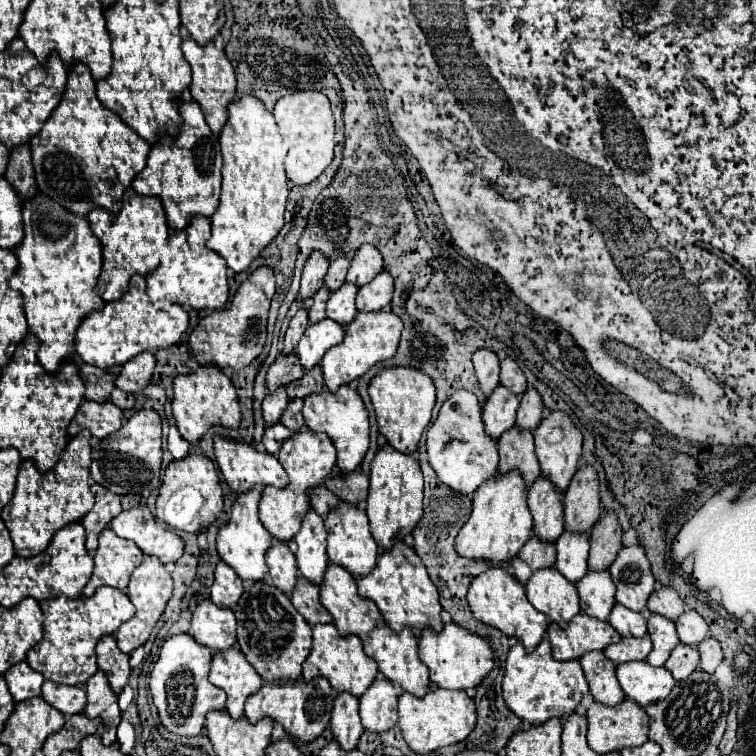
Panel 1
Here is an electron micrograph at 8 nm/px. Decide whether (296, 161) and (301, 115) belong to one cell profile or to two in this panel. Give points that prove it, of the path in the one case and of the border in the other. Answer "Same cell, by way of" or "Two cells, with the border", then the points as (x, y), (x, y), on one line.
Same cell, by way of (302, 148)

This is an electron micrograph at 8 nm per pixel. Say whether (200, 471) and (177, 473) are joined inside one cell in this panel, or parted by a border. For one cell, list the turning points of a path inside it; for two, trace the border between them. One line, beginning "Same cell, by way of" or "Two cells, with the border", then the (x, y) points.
Same cell, by way of (185, 476)

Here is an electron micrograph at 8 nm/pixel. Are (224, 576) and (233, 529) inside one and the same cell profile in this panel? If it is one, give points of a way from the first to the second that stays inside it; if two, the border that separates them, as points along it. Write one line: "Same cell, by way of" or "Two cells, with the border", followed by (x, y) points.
Two cells, with the border (219, 559), (222, 559), (228, 566), (231, 566), (236, 571), (236, 574), (240, 576), (240, 578), (243, 581)

